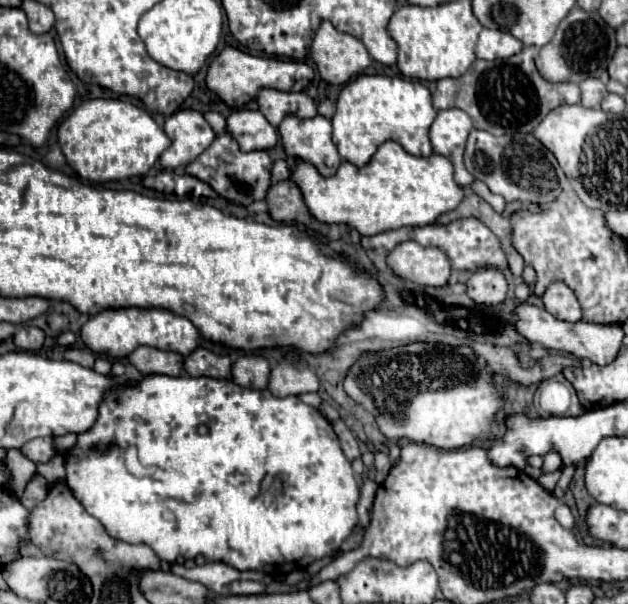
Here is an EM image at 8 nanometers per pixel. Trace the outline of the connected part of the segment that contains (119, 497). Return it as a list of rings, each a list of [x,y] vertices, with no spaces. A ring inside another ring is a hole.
[[[143,375],[139,381],[125,381],[113,385],[109,391],[105,391],[105,397],[99,405],[99,417],[95,421],[95,427],[79,433],[77,443],[69,449],[65,457],[65,469],[67,469],[67,479],[65,483],[69,489],[73,489],[73,495],[85,505],[87,513],[97,517],[101,525],[105,525],[107,533],[113,539],[127,541],[127,543],[145,543],[149,545],[159,559],[173,563],[177,555],[185,559],[195,559],[197,555],[207,557],[209,561],[223,561],[239,571],[263,571],[273,577],[289,573],[293,569],[303,569],[311,561],[317,561],[337,549],[349,535],[351,529],[357,523],[357,499],[359,499],[359,485],[353,477],[351,463],[345,459],[337,435],[331,427],[331,423],[319,413],[319,409],[303,403],[299,397],[273,397],[267,389],[257,391],[257,389],[243,389],[235,385],[233,381],[219,381],[211,377],[167,377],[167,375]],[[135,445],[138,457],[143,463],[157,467],[155,475],[137,479],[123,469],[123,455],[125,449]],[[165,511],[173,513],[173,519],[165,517]]]

